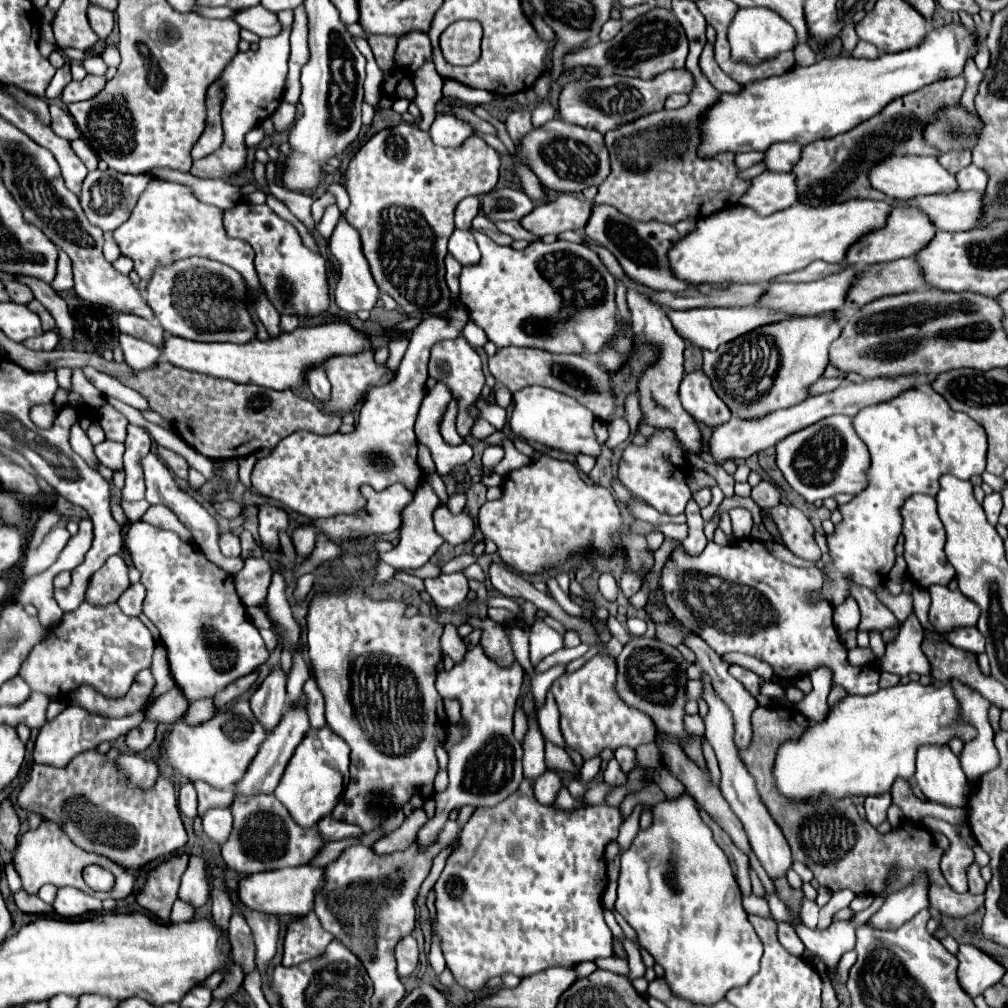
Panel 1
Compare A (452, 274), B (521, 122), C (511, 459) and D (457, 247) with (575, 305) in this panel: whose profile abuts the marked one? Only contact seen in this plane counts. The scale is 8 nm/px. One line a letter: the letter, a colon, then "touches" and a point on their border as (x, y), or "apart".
A: touches (458, 284)
B: apart
C: apart
D: touches (478, 248)

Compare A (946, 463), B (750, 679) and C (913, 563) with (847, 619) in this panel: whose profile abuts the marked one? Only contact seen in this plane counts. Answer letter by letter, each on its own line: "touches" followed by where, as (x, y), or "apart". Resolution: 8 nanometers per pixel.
A: touches (843, 601)
B: apart
C: apart

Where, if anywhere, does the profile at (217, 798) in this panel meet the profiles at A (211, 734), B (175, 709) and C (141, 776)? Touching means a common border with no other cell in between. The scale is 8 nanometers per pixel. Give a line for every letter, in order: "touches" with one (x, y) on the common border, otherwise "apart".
A: touches (213, 785)
B: apart
C: apart

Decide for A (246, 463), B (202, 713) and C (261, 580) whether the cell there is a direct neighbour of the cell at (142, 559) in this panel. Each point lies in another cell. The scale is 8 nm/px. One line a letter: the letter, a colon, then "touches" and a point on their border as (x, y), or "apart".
A: apart
B: touches (200, 699)
C: touches (237, 594)

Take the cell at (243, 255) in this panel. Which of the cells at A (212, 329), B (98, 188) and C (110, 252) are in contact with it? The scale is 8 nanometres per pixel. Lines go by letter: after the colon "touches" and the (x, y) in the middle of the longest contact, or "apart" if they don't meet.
A: touches (209, 259)
B: touches (133, 206)
C: touches (116, 243)

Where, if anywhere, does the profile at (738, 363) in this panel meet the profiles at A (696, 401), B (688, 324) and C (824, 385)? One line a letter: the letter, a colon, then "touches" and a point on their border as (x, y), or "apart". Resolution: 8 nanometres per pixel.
A: touches (715, 391)
B: touches (747, 332)
C: touches (813, 384)

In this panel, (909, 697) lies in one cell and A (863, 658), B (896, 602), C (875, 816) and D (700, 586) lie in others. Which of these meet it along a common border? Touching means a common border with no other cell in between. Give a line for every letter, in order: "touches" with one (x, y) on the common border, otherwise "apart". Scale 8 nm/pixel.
A: apart
B: apart
C: touches (877, 794)
D: touches (862, 695)

